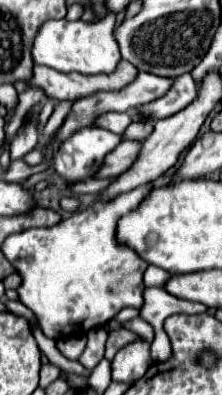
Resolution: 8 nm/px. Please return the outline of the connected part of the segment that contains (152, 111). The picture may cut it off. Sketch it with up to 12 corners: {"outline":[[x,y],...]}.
{"outline":[[189,73],[173,79],[165,97],[139,107],[153,119],[185,109],[197,97]]}

